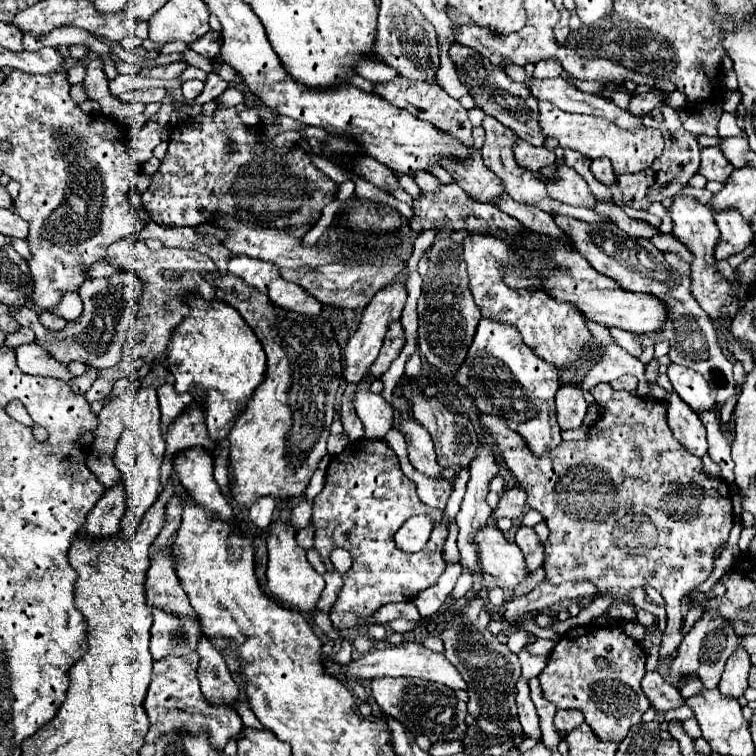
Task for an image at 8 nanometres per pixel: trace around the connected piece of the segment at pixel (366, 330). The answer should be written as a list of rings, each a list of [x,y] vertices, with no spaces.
[[[394,282],[390,284],[388,288],[380,290],[372,302],[366,306],[364,314],[362,314],[362,320],[360,320],[360,326],[356,330],[356,334],[348,340],[346,348],[344,348],[344,358],[346,358],[346,364],[344,364],[344,380],[346,384],[360,384],[364,380],[364,376],[368,374],[372,362],[376,360],[376,354],[380,352],[382,348],[382,342],[384,342],[384,334],[388,330],[388,324],[392,320],[398,320],[400,314],[402,314],[402,308],[406,304],[406,288],[404,288],[404,282]]]

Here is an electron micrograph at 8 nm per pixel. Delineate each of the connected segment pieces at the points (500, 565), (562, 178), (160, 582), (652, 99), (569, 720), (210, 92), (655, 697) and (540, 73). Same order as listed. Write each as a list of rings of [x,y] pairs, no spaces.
[[[494,524],[482,526],[482,530],[474,536],[474,544],[478,546],[478,562],[482,572],[494,576],[502,588],[512,590],[528,576],[520,548],[514,542],[508,542],[504,532]]]
[[[562,158],[556,160],[556,182],[548,182],[546,190],[548,196],[554,200],[560,200],[564,204],[582,206],[582,208],[594,208],[596,200],[592,198],[592,192],[588,190],[588,184],[580,174],[576,174],[572,168],[564,164]]]
[[[170,550],[154,552],[146,580],[146,602],[150,608],[160,608],[194,618],[188,596],[184,590],[180,590],[180,582],[174,574],[174,556],[170,554]]]
[[[648,92],[648,94],[638,94],[630,100],[630,110],[636,114],[636,116],[644,116],[652,110],[656,110],[656,106],[662,106],[664,104],[664,92]]]
[[[558,710],[556,718],[554,718],[554,726],[562,734],[568,734],[576,726],[580,726],[582,722],[584,722],[584,716],[578,710]]]
[[[208,74],[208,84],[204,86],[204,92],[200,94],[200,98],[196,98],[190,104],[206,104],[206,102],[218,98],[226,88],[228,88],[228,84],[218,74]]]
[[[646,672],[642,680],[642,690],[654,710],[666,712],[666,710],[672,710],[684,704],[684,698],[680,696],[678,688],[666,682],[658,672]]]
[[[548,58],[548,60],[542,60],[536,64],[536,70],[534,70],[534,78],[558,78],[562,74],[562,68],[560,68],[560,62],[556,62],[556,58]]]

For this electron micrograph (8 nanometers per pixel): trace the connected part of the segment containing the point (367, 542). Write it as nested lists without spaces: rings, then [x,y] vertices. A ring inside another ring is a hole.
[[[360,438],[356,442],[350,442],[342,454],[332,456],[332,462],[326,470],[326,484],[324,484],[322,492],[314,498],[312,524],[316,528],[314,548],[320,552],[322,562],[326,564],[326,570],[330,570],[330,572],[334,570],[334,566],[330,562],[330,550],[334,546],[342,546],[344,550],[348,550],[352,556],[352,562],[354,562],[352,568],[346,574],[342,574],[344,586],[340,588],[338,598],[330,610],[330,620],[336,630],[346,630],[346,628],[364,624],[366,618],[370,618],[384,604],[416,598],[422,590],[434,586],[446,568],[446,564],[442,560],[442,546],[448,536],[448,526],[442,522],[442,512],[436,508],[430,508],[418,500],[416,484],[404,476],[394,450],[384,440]],[[414,514],[428,514],[434,522],[434,528],[432,528],[430,540],[426,542],[426,546],[420,552],[406,554],[396,548],[394,532]]]

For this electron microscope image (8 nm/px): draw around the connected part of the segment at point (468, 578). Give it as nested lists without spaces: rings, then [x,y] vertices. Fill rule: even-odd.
[[[462,566],[462,574],[460,574],[460,578],[452,590],[452,596],[460,598],[460,596],[466,596],[470,590],[472,590],[472,572],[466,566]]]

